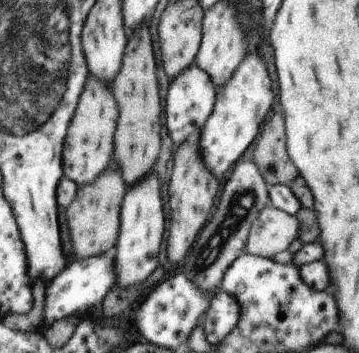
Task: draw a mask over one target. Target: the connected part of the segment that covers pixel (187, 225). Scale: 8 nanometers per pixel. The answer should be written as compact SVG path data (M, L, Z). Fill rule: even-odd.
M183 143L177 151L173 151L173 173L171 173L169 189L167 189L169 229L167 229L167 245L165 245L167 263L171 263L171 267L177 267L175 263L185 261L189 249L195 243L197 231L203 227L203 223L207 221L211 213L217 191L219 191L219 183L209 173L205 173L197 155L197 147L189 147L187 143Z

